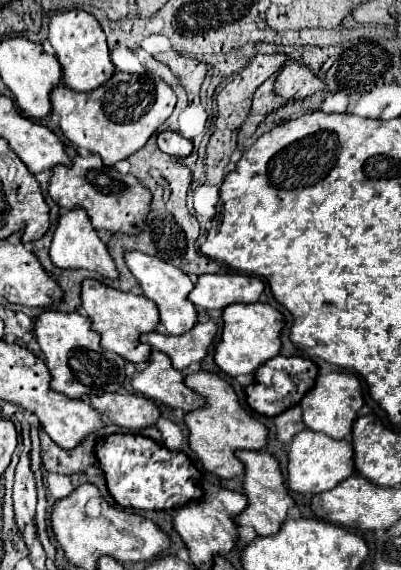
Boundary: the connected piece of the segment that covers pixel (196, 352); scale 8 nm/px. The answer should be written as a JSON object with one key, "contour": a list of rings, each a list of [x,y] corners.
{"contour":[[[206,321],[206,323],[196,323],[190,331],[182,335],[164,335],[158,331],[150,331],[142,335],[142,343],[148,343],[152,349],[158,349],[166,353],[172,359],[174,369],[182,371],[194,361],[202,361],[208,347],[214,341],[216,335],[216,323]]]}

